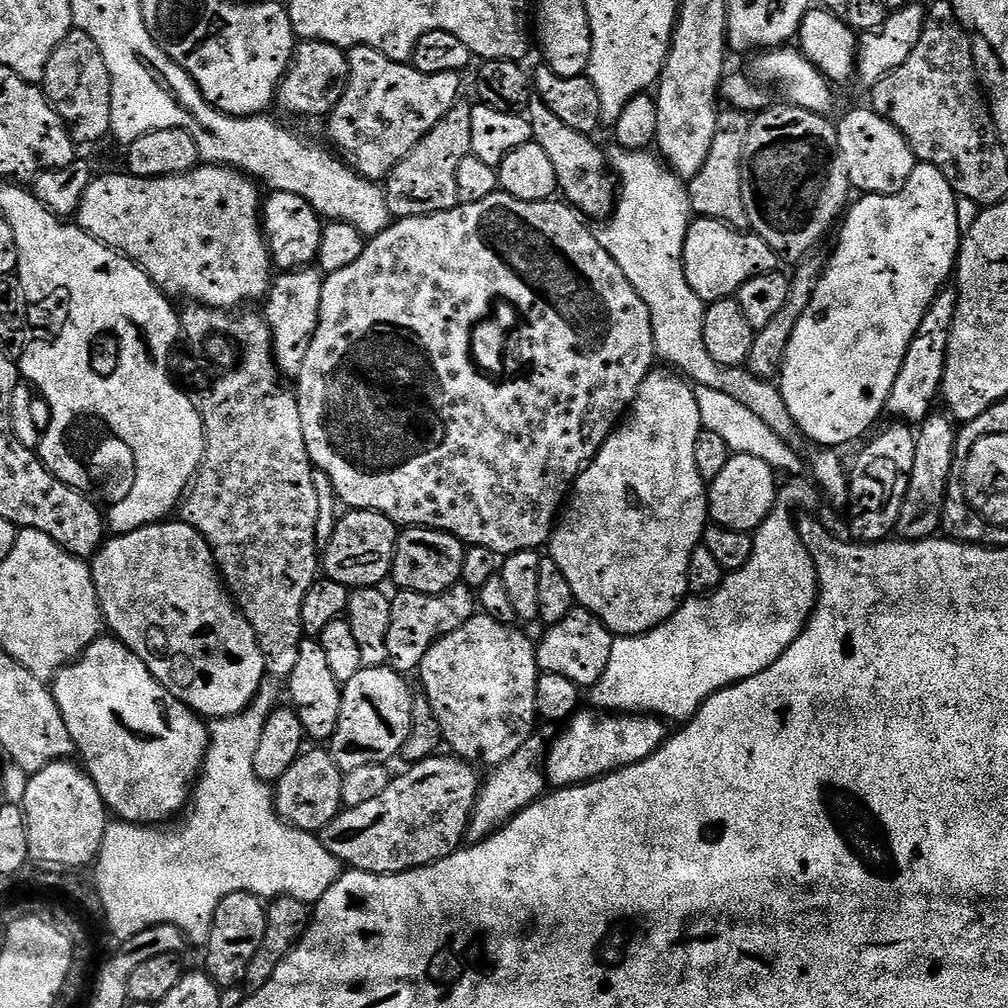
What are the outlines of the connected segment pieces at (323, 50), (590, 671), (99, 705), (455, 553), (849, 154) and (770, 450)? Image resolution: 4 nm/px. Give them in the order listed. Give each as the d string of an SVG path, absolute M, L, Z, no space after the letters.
M306 40L296 45L296 55L280 81L278 104L300 116L327 117L338 106L348 89L348 57L345 49L321 40Z
M579 606L572 609L562 622L551 625L548 632L538 640L536 664L541 672L562 674L562 678L570 678L582 690L591 689L592 685L606 674L606 666L610 662L614 634L592 612Z
M111 634L101 635L100 639L95 640L79 658L73 660L62 671L57 672L56 679L51 681L50 687L52 696L58 702L58 710L62 710L66 730L70 730L70 738L74 742L79 759L88 775L92 777L94 786L98 786L98 794L102 794L104 805L108 807L109 813L113 817L130 824L160 826L179 817L187 809L192 789L195 788L197 780L200 779L200 769L204 767L204 756L208 753L208 724L187 704L174 698L174 694L170 694L170 690L166 690L166 686L162 686L162 682L158 682L158 678L154 678L150 674L146 662L142 662L142 658L138 658L138 654L131 652L115 636Z
M405 527L396 537L396 553L392 559L390 573L391 583L396 583L397 589L405 592L417 592L418 594L442 594L447 588L453 588L461 583L462 562L466 545L459 540L453 532L443 532L437 528L410 528Z
M871 107L856 108L845 114L836 124L838 150L846 162L848 183L857 193L869 196L893 196L910 182L910 174L918 163L906 138L886 118L873 112Z
M698 384L695 385L694 391L701 429L710 434L720 435L726 446L730 446L733 454L737 456L750 454L750 458L762 458L762 462L766 462L780 474L783 472L800 474L805 471L803 462L795 452L797 449L782 438L778 438L778 434L774 434L774 430L770 430L770 426L766 426L766 422L762 422L762 418L758 418L754 410L746 410L742 402L737 402L734 398L730 398L730 394L722 394L722 390L714 390L710 386Z

